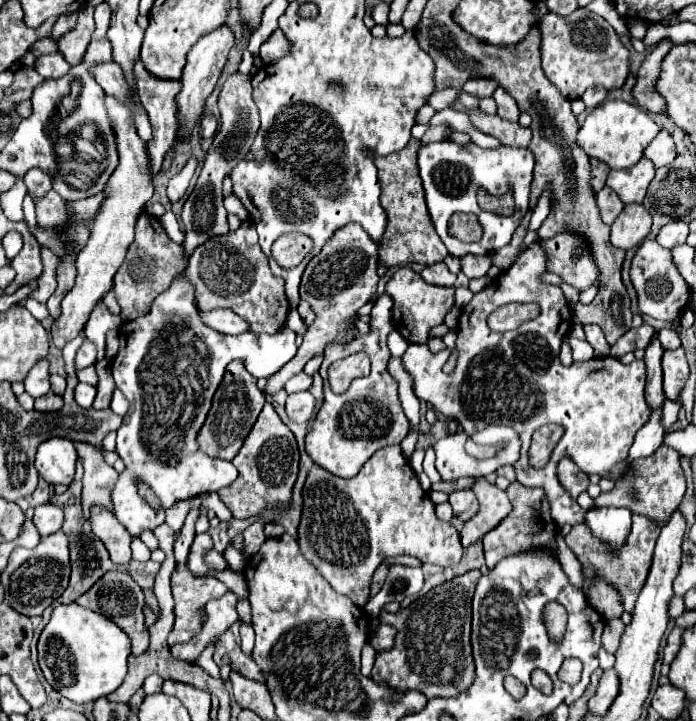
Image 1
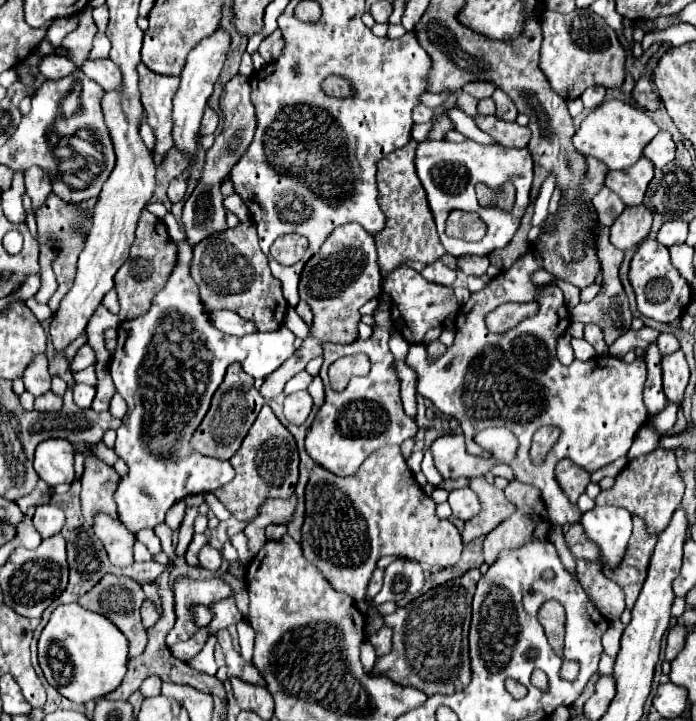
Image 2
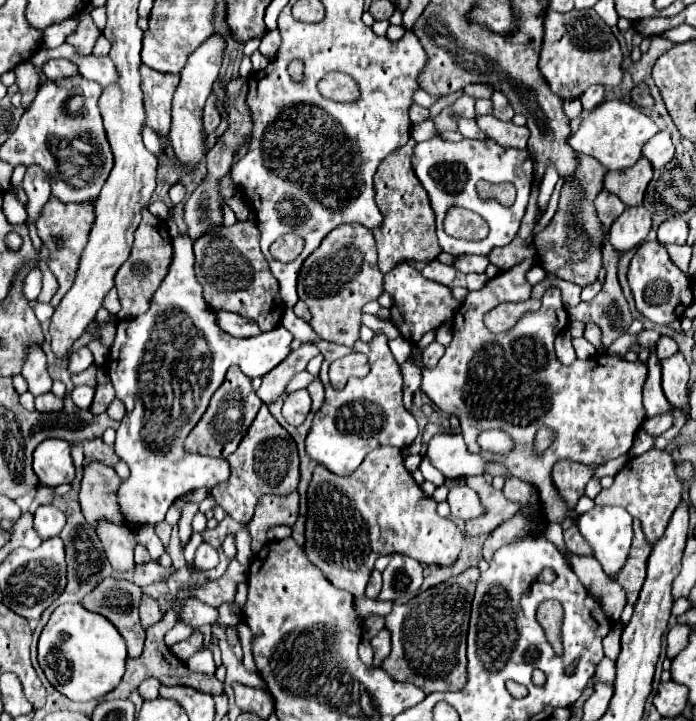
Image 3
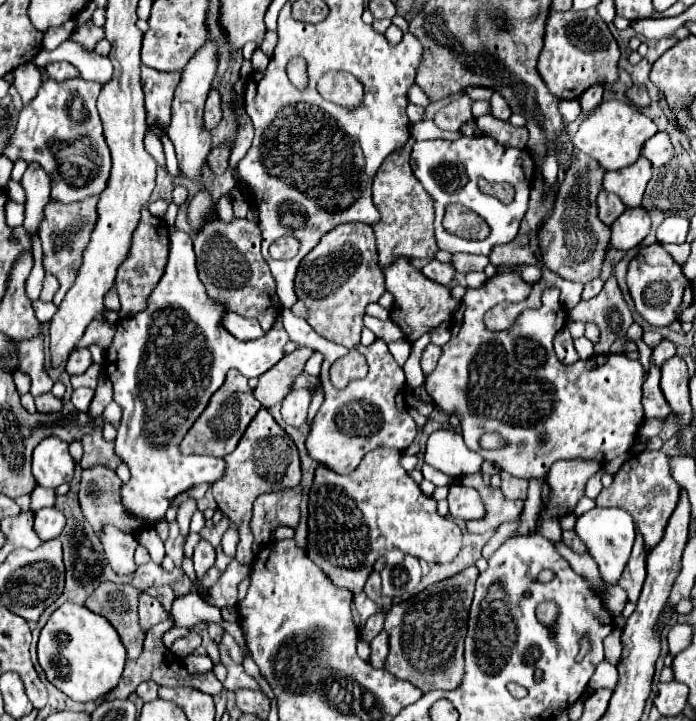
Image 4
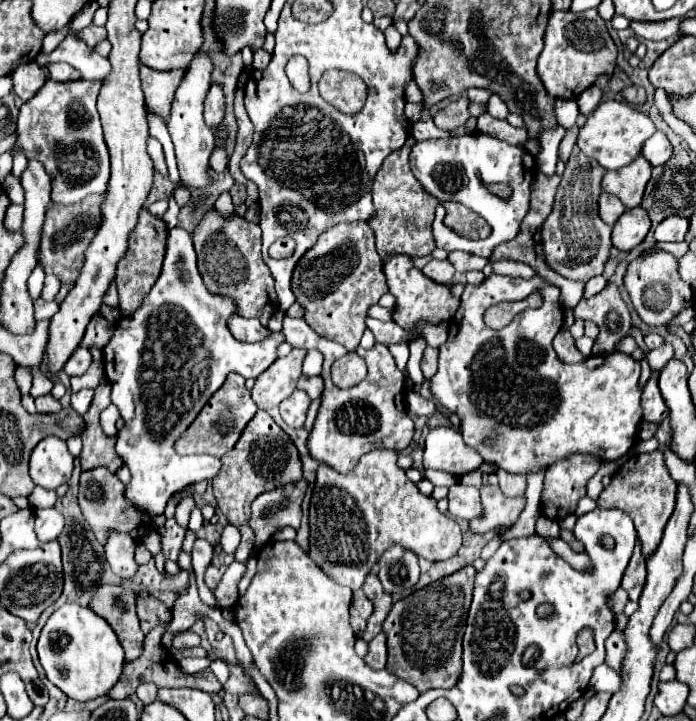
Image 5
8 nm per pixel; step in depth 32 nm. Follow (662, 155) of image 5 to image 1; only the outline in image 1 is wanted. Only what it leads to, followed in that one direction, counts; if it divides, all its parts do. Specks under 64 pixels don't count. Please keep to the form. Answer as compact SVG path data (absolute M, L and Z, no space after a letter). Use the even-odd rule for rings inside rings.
M660 130L660 134L644 150L644 156L648 160L652 160L656 168L670 164L676 158L676 148L674 148L672 136L666 130Z

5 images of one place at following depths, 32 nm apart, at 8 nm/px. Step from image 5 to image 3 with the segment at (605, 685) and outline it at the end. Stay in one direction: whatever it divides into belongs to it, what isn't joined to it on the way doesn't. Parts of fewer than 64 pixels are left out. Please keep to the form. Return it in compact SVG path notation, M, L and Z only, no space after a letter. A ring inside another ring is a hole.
M604 658L600 664L598 664L598 668L596 668L596 674L594 674L594 686L596 684L614 684L614 674L616 674L616 668L614 668L614 662L612 660L608 660L608 658Z

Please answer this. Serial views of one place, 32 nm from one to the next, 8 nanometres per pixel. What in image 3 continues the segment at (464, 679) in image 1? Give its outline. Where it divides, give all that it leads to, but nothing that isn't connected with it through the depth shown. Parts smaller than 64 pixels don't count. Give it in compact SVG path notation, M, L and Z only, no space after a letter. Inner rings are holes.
M468 568L462 574L424 590L406 604L396 604L386 616L386 628L392 634L392 652L384 660L382 670L394 680L412 682L426 694L436 690L460 690L466 680L466 632L478 576L478 568Z

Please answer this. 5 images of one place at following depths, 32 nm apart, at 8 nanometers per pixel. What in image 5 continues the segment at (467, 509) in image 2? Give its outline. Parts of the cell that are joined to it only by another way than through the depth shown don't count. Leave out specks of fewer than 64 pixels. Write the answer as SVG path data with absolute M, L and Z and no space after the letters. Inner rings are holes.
M454 484L448 494L450 508L448 512L454 518L466 518L472 520L474 516L480 516L482 504L480 504L480 492L476 486L464 486L464 484Z

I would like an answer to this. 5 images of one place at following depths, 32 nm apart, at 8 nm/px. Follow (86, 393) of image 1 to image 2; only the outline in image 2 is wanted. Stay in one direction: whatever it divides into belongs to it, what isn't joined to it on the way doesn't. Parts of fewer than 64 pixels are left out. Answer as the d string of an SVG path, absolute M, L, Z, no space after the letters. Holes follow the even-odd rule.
M76 384L74 386L74 402L80 408L90 408L92 398L94 398L94 388L92 386L86 386L86 384Z

